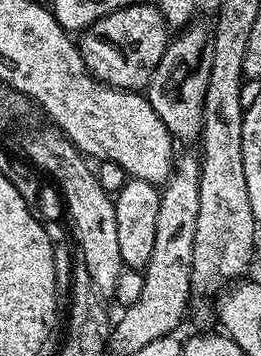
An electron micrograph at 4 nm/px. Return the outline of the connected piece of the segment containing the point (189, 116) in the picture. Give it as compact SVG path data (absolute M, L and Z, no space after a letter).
M187 26L167 44L160 66L152 74L144 89L146 101L156 110L160 122L170 131L175 141L197 141L202 134L202 123L206 110L206 91L212 66L212 32L209 27Z

